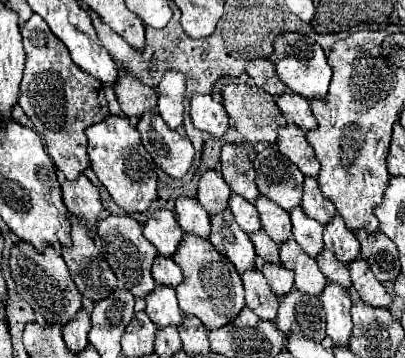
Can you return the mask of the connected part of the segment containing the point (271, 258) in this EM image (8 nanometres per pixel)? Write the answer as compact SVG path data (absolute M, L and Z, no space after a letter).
M258 231L258 233L252 235L250 239L252 239L254 247L256 247L256 255L258 255L258 257L262 257L264 261L274 263L274 265L280 265L280 263L282 263L282 261L280 261L280 253L278 253L280 247L278 247L274 241L270 241L270 239L266 237L266 233Z

